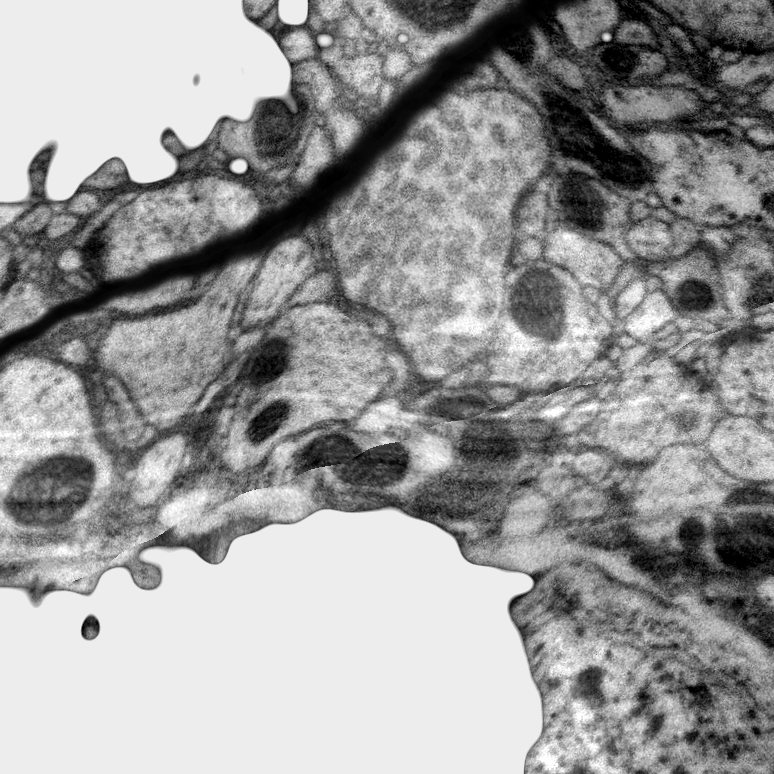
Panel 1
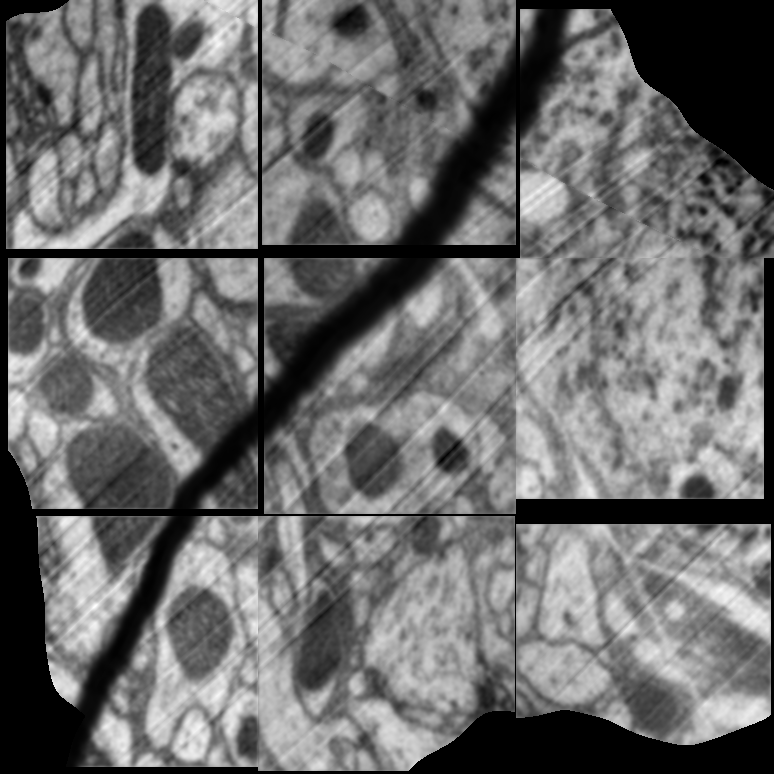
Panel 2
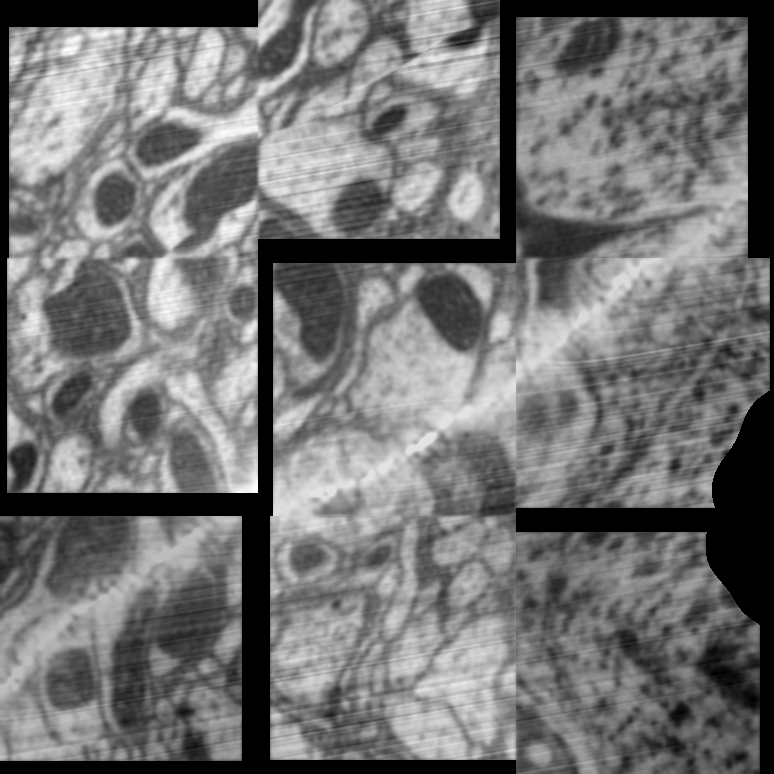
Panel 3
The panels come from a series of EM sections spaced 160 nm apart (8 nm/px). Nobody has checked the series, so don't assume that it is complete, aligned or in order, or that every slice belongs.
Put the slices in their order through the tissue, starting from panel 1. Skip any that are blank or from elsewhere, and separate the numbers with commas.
1, 3, 2

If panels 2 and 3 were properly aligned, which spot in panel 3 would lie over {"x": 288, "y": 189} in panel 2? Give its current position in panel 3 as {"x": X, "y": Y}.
{"x": 350, "y": 143}

